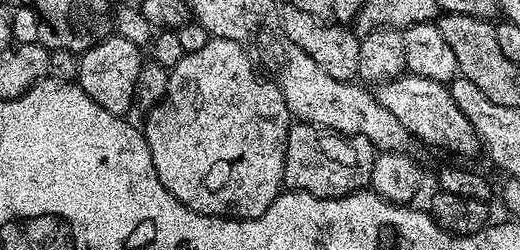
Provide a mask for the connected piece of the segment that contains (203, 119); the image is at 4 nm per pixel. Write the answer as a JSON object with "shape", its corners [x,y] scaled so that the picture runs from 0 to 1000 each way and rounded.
{"shape":[[[408,148],[396,172],[396,188],[388,188],[388,204],[354,216],[352,236],[342,244],[323,296],[319,380],[285,448],[285,464],[273,488],[273,560],[288,588],[288,620],[296,636],[296,684],[304,684],[304,716],[312,716],[319,764],[327,764],[327,780],[335,780],[335,796],[342,796],[360,836],[375,852],[448,876],[502,868],[519,828],[519,812],[527,812],[527,796],[548,752],[546,624],[550,620],[550,556],[558,496],[550,396],[529,324],[510,316],[506,304],[500,312],[492,296],[494,264],[488,244],[488,264],[485,264],[485,244],[477,232],[477,204],[471,184],[450,172],[442,156]]]}

